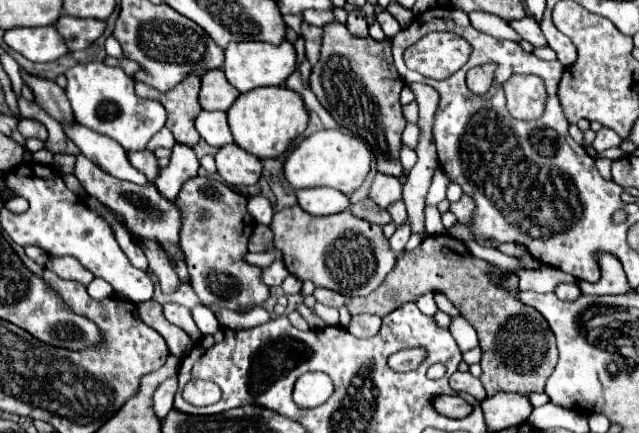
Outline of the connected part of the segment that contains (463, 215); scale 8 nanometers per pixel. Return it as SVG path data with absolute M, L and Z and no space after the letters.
M463 195L457 203L451 203L451 213L461 221L462 224L468 224L475 211L475 203L471 201L471 197Z

